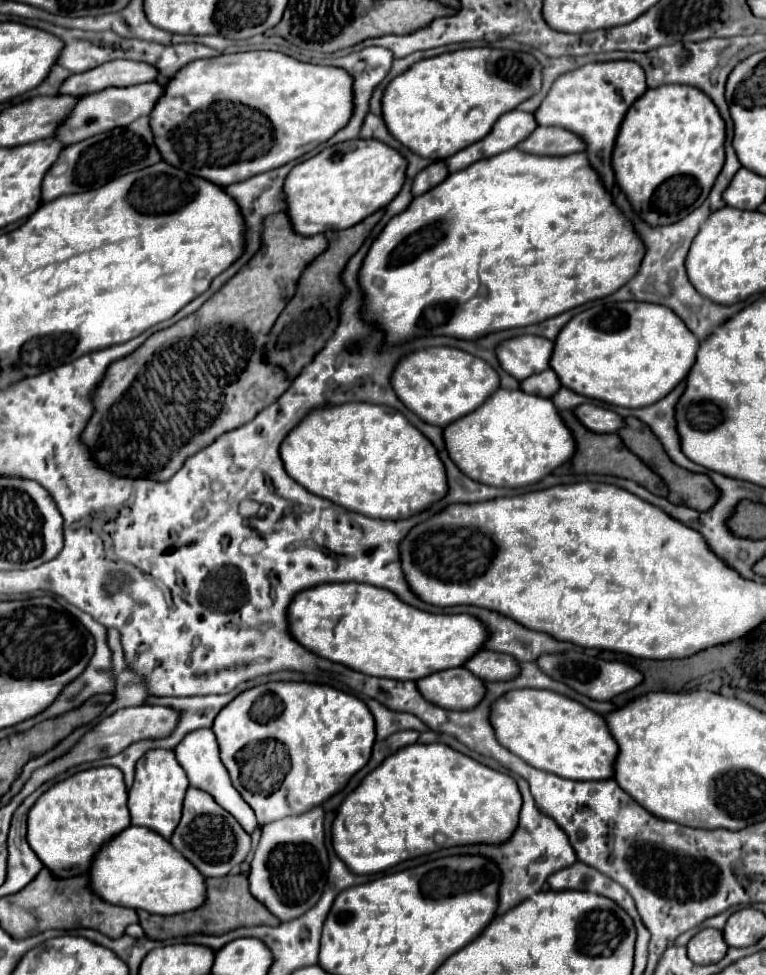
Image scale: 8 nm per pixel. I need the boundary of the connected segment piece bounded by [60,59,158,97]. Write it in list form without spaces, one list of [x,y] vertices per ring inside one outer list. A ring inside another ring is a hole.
[[[118,59],[118,61],[102,63],[100,67],[94,67],[86,73],[68,77],[60,87],[60,93],[82,97],[94,91],[102,91],[106,87],[130,87],[138,83],[148,83],[154,81],[156,77],[158,77],[158,69],[154,69],[148,63]]]

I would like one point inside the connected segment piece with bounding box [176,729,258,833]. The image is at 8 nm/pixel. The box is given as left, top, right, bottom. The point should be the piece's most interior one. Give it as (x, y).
(198, 753)

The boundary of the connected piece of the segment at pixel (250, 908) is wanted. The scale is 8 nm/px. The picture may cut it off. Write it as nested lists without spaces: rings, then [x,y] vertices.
[[[230,879],[230,887],[226,891],[218,891],[218,887],[208,889],[208,899],[202,905],[202,933],[204,935],[224,935],[226,931],[238,929],[238,927],[252,927],[252,925],[280,925],[280,919],[274,917],[260,901],[256,901],[248,891],[248,879]]]

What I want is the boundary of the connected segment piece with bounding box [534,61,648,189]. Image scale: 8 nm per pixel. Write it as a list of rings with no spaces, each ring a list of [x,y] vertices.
[[[602,61],[602,63],[588,63],[578,67],[570,73],[564,73],[556,79],[550,93],[542,101],[540,109],[534,113],[538,125],[556,125],[564,127],[576,135],[580,135],[588,149],[588,157],[592,167],[600,173],[606,189],[614,185],[614,169],[612,169],[612,149],[620,131],[620,123],[630,109],[630,105],[644,95],[648,89],[646,73],[642,65],[632,61]]]

